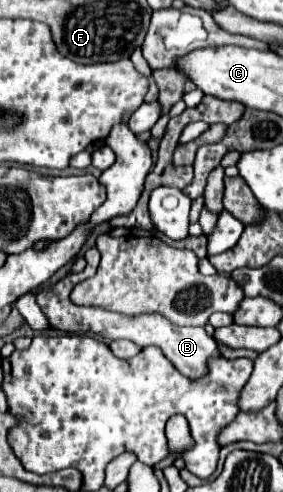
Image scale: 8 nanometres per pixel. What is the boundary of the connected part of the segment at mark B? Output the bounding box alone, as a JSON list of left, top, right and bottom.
[37,271,219,379]

